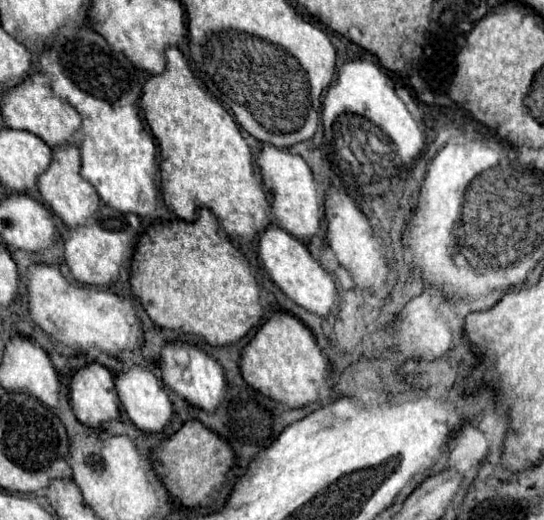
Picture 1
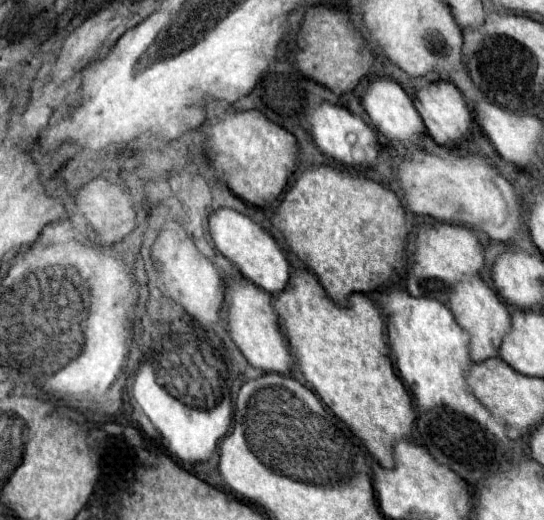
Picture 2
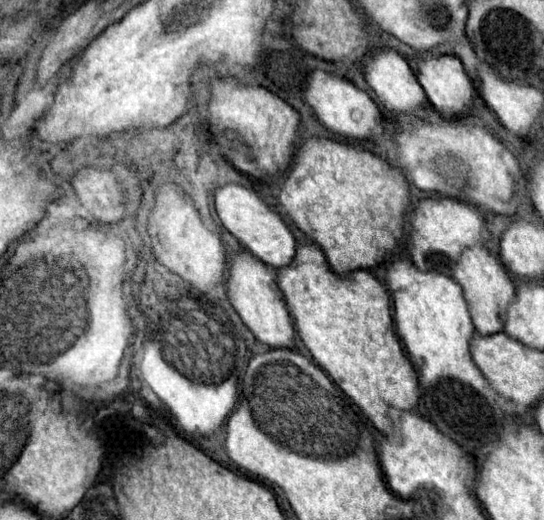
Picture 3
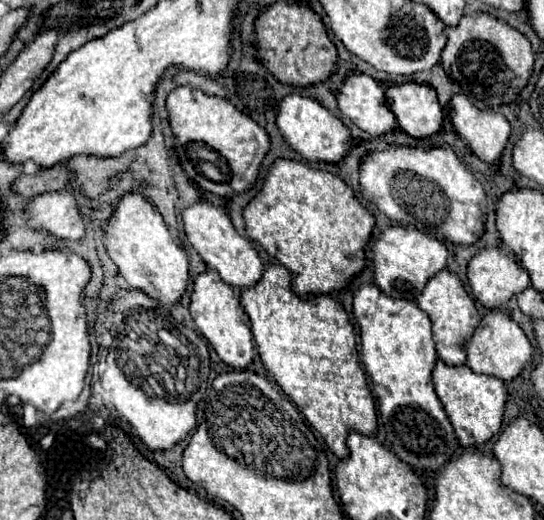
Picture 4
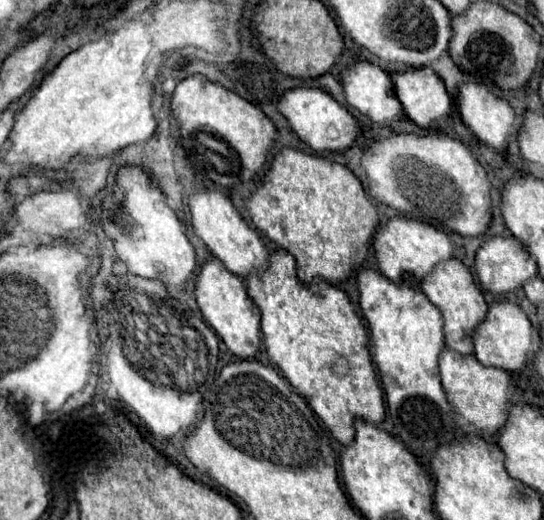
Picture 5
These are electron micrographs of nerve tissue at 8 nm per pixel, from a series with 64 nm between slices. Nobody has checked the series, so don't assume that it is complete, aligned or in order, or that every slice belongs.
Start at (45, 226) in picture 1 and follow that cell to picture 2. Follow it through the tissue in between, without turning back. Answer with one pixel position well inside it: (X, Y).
(521, 279)

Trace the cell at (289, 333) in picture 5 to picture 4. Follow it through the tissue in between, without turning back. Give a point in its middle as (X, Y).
(307, 343)

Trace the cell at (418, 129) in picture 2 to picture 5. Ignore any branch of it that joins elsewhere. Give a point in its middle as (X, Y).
(369, 90)

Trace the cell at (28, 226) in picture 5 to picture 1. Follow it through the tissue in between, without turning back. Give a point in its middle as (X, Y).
(419, 331)

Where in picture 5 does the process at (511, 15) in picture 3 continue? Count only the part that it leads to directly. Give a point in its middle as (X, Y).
(496, 45)

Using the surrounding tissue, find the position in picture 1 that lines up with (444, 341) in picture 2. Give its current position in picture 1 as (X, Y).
(107, 169)

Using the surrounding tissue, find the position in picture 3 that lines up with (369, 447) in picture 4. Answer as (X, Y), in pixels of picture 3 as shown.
(408, 419)

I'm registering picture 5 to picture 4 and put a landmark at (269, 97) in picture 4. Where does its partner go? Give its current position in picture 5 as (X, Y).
(278, 88)

